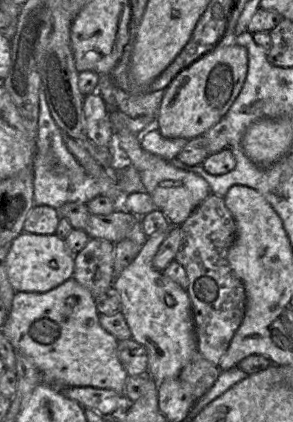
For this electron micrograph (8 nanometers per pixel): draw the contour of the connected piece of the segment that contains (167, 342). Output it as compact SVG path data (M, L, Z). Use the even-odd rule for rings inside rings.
M168 231L148 237L135 260L113 283L120 294L121 312L132 338L147 350L148 373L157 387L166 379L177 378L197 351L193 309L187 290L153 267L153 258L167 235Z

